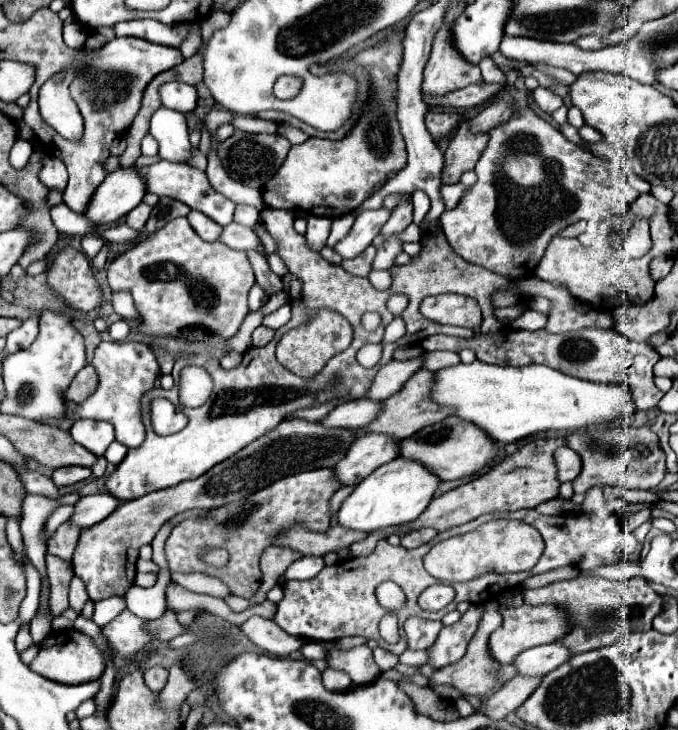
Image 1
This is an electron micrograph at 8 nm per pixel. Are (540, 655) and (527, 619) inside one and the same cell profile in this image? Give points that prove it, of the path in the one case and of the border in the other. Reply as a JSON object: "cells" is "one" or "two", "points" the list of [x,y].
{"cells":"two","points":[[513,663],[513,660],[521,652],[523,652],[523,650],[528,650],[529,648],[534,648],[535,646],[552,644],[553,642],[558,641]]}

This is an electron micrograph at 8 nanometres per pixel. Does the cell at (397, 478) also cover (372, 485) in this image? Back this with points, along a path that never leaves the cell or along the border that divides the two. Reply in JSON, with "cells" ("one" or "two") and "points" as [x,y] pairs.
{"cells":"one","points":[[384,489]]}

